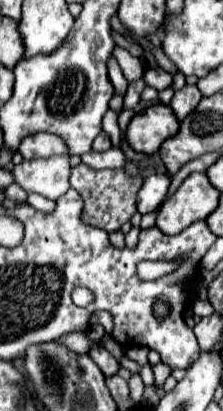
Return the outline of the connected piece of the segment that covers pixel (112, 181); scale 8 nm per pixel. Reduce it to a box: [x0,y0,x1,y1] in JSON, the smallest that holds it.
[70,163,142,233]

